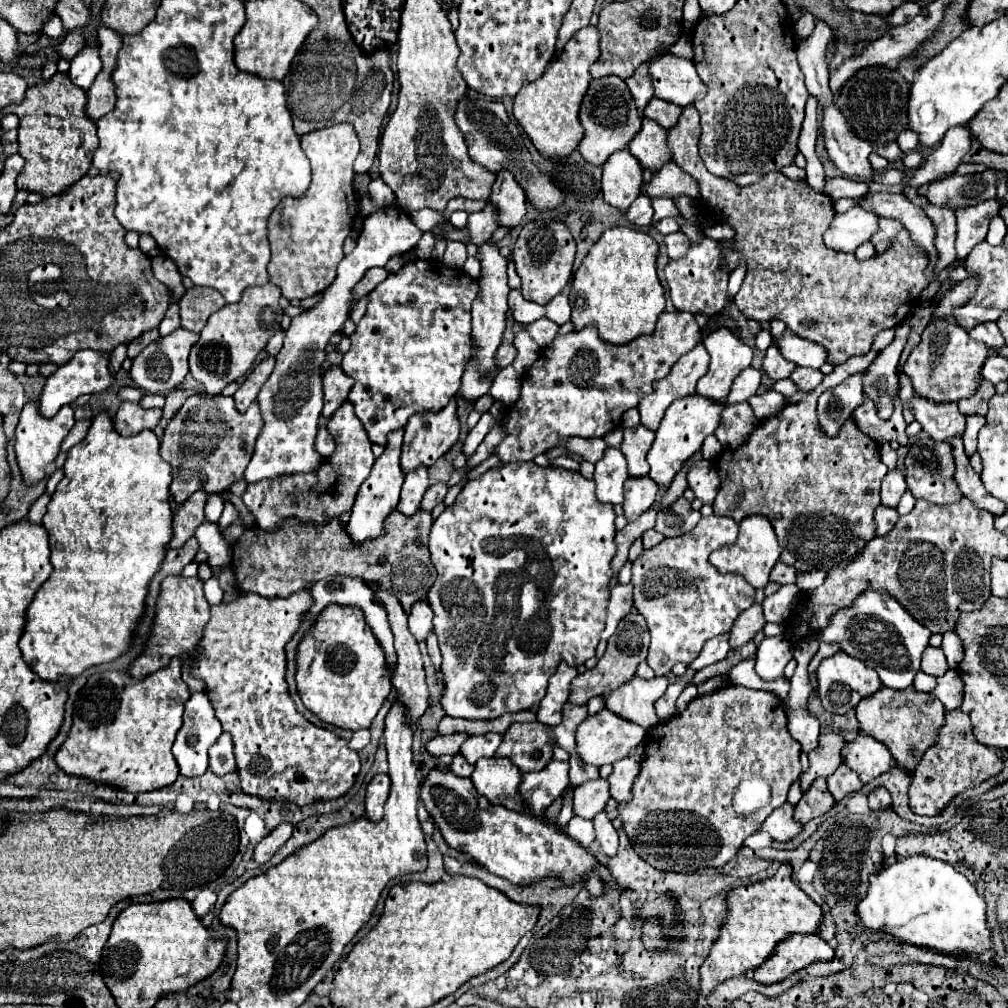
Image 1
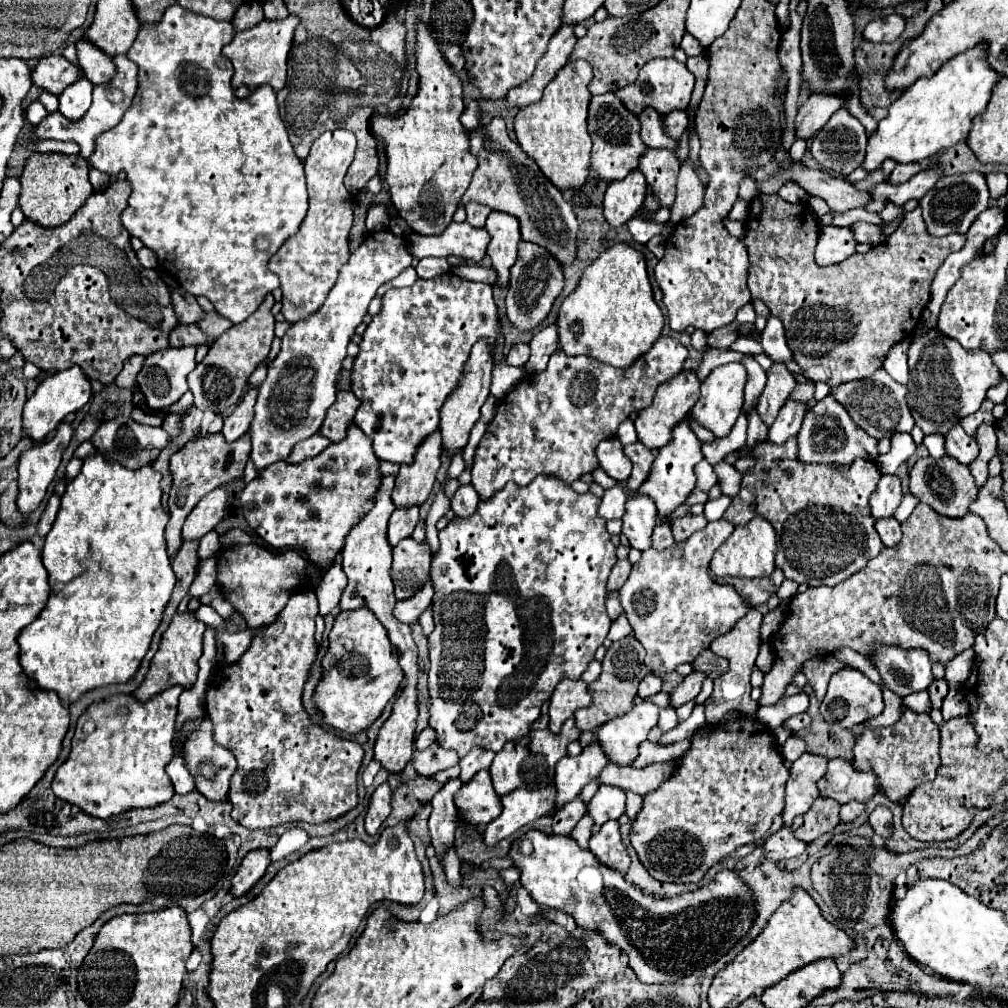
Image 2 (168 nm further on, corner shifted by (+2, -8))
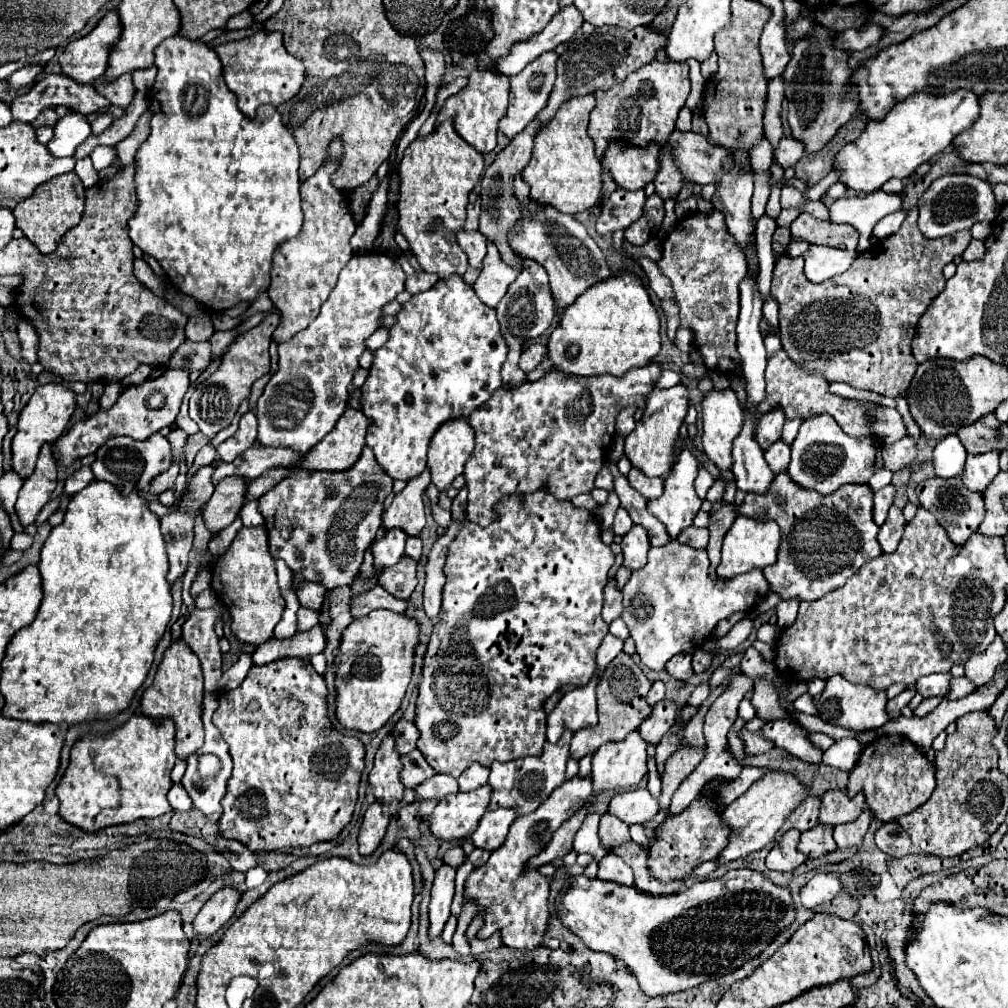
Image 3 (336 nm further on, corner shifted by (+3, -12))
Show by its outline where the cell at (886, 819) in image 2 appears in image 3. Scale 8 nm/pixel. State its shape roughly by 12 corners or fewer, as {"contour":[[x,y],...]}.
{"contour":[[897,821],[875,831],[875,843],[889,857],[913,851]]}

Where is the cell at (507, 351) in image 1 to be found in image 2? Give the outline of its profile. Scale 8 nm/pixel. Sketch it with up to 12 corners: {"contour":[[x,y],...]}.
{"contour":[[518,343],[506,355],[506,363],[524,367],[530,345]]}

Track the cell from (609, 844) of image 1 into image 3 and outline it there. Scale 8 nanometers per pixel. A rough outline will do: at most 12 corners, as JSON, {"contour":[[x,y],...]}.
{"contour":[[611,851],[599,861],[605,881],[633,885],[631,867]]}

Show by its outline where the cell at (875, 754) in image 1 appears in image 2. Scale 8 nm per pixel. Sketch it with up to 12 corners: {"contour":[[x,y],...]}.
{"contour":[[844,759],[828,761],[820,795],[864,803],[878,779]]}

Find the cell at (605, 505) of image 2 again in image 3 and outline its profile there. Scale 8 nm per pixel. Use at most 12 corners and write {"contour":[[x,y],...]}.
{"contour":[[623,507],[615,513],[613,531],[625,535],[633,521]]}

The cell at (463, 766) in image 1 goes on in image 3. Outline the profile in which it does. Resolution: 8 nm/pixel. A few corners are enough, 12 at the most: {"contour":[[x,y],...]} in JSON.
{"contour":[[455,867],[435,871],[429,905],[429,937],[439,937],[451,915]]}

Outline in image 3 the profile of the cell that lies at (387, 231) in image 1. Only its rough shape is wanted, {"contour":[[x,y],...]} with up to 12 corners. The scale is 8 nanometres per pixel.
{"contour":[[353,255],[321,313],[279,345],[263,447],[309,451],[347,409],[365,339],[407,273]]}

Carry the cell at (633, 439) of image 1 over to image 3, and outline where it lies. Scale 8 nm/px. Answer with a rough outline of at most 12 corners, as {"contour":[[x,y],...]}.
{"contour":[[631,467],[627,479],[645,499],[661,495],[661,477]]}

